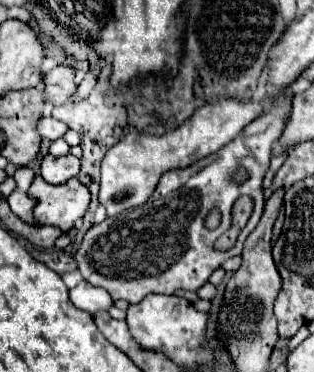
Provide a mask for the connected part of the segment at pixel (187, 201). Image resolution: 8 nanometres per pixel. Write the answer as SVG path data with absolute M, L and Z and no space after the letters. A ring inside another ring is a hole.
M279 96L277 100L281 100L283 106L273 106L273 102L269 102L263 116L251 122L237 140L229 142L217 154L213 154L213 162L205 166L199 174L189 178L183 186L177 186L177 190L169 194L157 194L156 187L143 206L133 208L129 212L121 212L119 216L105 218L105 222L95 224L85 234L75 254L81 276L93 286L105 288L113 300L121 298L129 304L137 304L151 292L195 292L209 280L211 272L217 266L221 266L227 258L241 254L245 238L253 232L263 214L261 182L269 168L273 144L277 144L291 110L291 98ZM239 166L245 166L249 172L249 180L241 186L233 182L233 174ZM243 194L253 198L253 212L247 220L247 226L241 230L235 246L231 250L219 252L215 250L215 240L231 226L231 206ZM213 206L221 210L223 220L217 230L207 230L203 226L203 220Z

